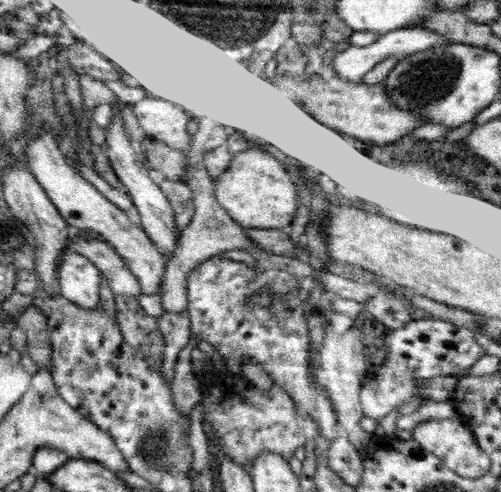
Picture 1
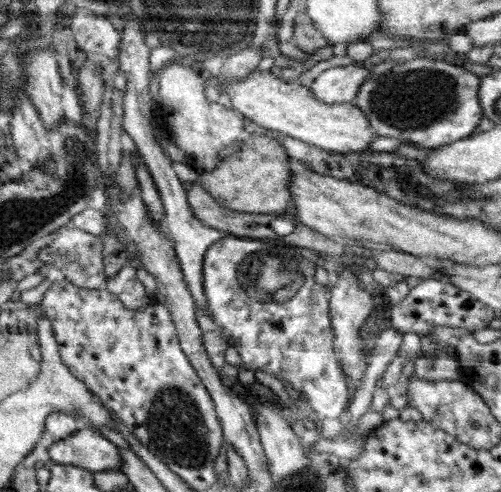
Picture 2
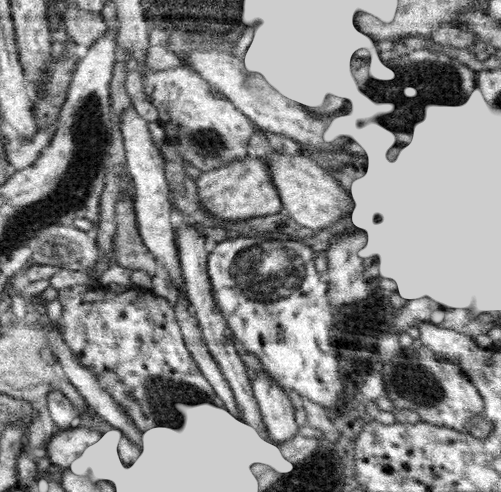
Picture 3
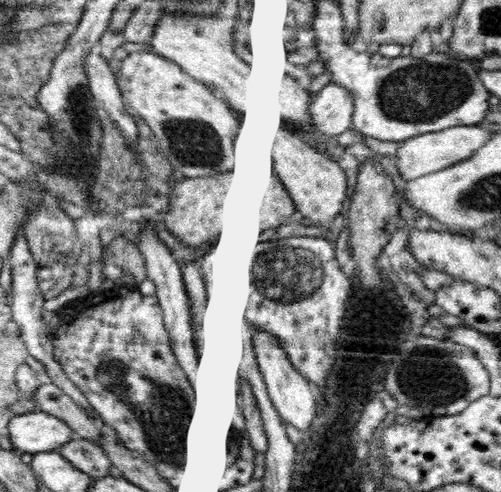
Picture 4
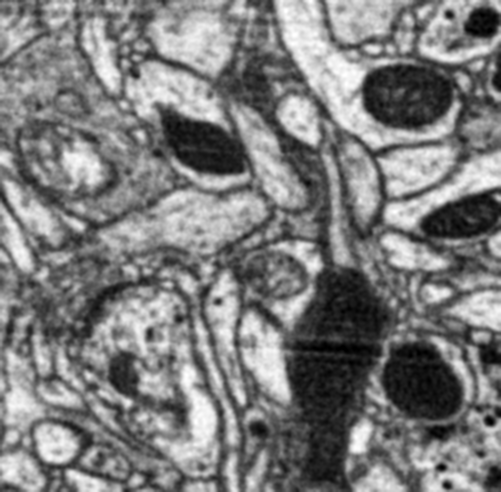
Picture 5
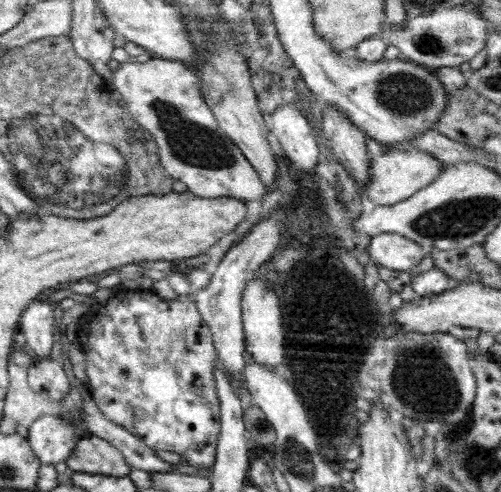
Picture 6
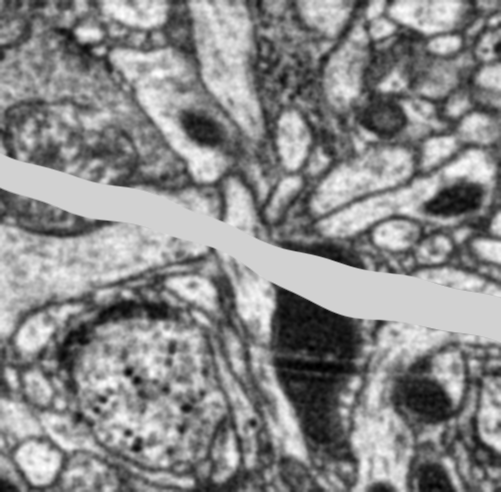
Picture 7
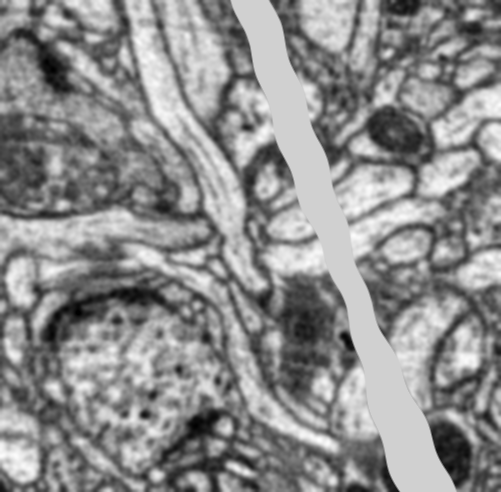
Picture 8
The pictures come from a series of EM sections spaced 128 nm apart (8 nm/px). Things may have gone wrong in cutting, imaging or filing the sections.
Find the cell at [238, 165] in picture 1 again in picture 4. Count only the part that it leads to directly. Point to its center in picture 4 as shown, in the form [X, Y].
[200, 210]

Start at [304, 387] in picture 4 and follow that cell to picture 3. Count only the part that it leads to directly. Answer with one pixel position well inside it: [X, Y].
[277, 411]

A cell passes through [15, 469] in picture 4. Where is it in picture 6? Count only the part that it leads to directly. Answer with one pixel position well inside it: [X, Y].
[14, 464]

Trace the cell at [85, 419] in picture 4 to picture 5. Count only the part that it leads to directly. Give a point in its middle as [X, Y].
[54, 393]

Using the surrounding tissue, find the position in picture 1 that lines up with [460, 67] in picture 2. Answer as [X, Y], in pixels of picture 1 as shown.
[475, 45]

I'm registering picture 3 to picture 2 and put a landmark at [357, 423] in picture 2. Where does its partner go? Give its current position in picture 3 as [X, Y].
[357, 420]

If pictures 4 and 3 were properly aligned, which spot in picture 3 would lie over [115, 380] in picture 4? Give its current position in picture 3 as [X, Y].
[139, 382]

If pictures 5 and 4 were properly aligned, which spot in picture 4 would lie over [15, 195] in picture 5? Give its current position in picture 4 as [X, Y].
[18, 188]

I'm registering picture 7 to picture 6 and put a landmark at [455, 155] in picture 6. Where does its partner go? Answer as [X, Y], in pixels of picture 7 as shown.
[463, 131]

